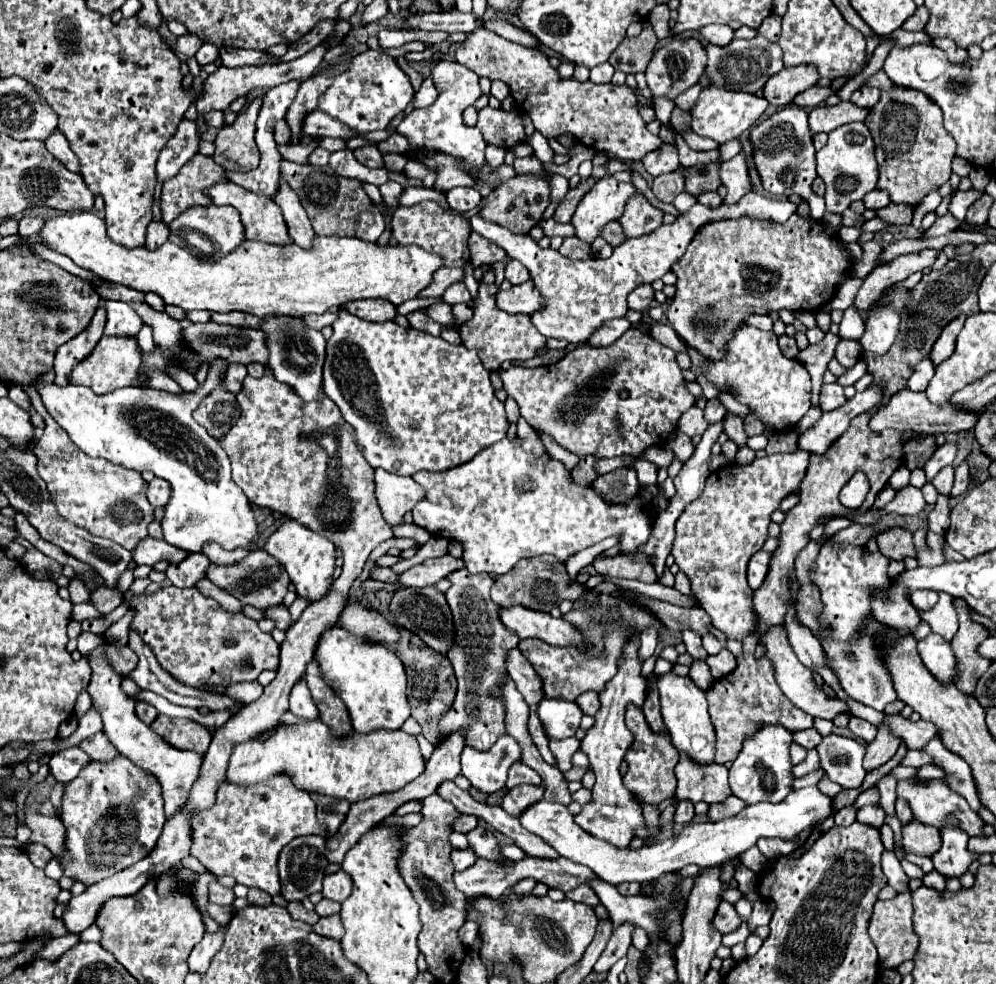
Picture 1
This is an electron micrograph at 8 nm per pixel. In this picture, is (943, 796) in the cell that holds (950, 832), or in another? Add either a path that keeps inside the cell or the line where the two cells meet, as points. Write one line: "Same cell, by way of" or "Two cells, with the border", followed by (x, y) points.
Two cells, with the border (939, 828), (946, 822), (946, 818), (953, 814), (959, 820), (961, 829), (964, 829), (970, 837)

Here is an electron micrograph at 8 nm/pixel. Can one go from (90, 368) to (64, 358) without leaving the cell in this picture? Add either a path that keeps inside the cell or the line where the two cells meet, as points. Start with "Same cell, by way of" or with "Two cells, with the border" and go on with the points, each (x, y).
Two cells, with the border (70, 384), (69, 377), (72, 376), (73, 369), (80, 365), (81, 361), (91, 356), (93, 349), (101, 340), (101, 337), (104, 336)

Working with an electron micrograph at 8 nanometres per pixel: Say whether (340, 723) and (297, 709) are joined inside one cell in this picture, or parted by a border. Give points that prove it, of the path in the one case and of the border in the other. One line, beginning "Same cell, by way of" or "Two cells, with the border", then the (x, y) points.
Two cells, with the border (303, 678), (307, 682), (307, 687), (310, 689), (313, 699), (317, 702), (320, 711), (320, 720)

